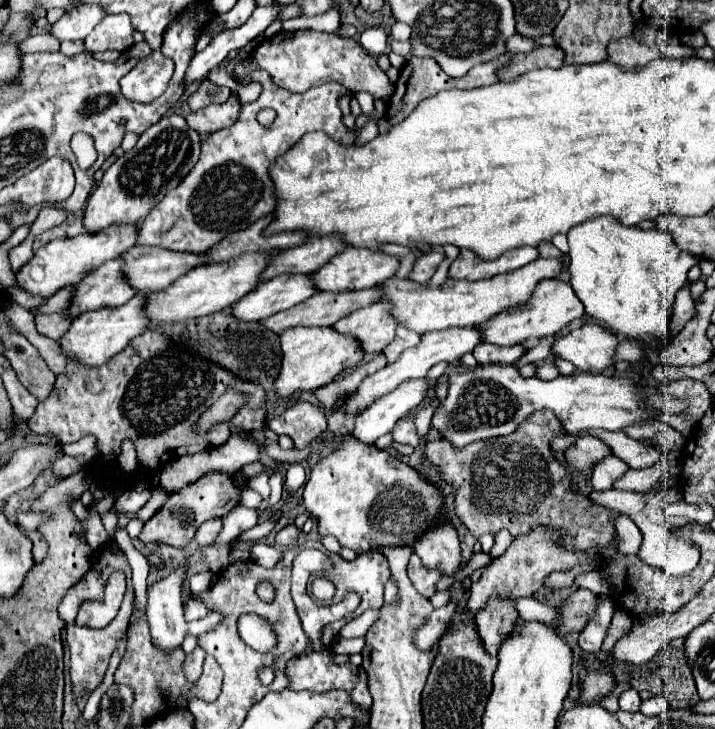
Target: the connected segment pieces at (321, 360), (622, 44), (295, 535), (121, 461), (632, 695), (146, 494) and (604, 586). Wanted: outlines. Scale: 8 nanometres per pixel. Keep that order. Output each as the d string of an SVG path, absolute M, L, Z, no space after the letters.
M288 328L282 332L282 370L276 378L274 390L280 398L286 398L288 394L300 390L300 392L312 392L328 382L332 378L346 370L354 368L364 358L364 350L360 342L348 334L342 334L334 328Z
M630 34L624 40L616 40L608 46L608 60L616 62L618 66L632 70L638 66L648 64L654 58L654 52L650 48L646 48L644 44L640 44L634 34Z
M290 524L276 534L276 544L280 544L282 548L292 548L292 546L296 546L296 540L300 538L300 534L302 534L302 530L296 528L294 524Z
M124 440L121 449L122 451L117 460L117 466L121 471L131 474L138 468L137 453L134 444L130 440Z
M626 690L626 692L622 692L620 694L620 698L618 698L618 702L620 702L620 710L626 710L626 712L638 712L640 710L640 696L638 696L638 692L636 690Z
M147 488L141 492L137 492L132 489L126 490L119 498L116 499L114 513L116 509L120 512L137 512L140 510L145 503L149 500L152 495L154 488Z
M584 572L576 576L576 588L588 588L594 594L608 594L610 596L610 586L606 582L606 578L598 572Z

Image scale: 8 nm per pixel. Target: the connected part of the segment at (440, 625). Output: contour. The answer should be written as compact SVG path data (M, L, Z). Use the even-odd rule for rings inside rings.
M450 602L447 605L435 609L427 618L424 625L414 633L414 643L420 650L428 650L438 641L445 632L447 622L452 619L456 610L456 604Z

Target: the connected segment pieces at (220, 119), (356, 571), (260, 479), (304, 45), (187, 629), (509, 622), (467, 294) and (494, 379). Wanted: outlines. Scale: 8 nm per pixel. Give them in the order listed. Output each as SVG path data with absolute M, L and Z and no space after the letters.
M232 92L224 104L212 104L212 106L206 106L204 110L192 112L186 116L186 122L200 134L218 132L222 128L232 126L238 114L240 114L240 100L238 100L238 94Z
M364 552L364 554L360 554L356 560L344 560L344 558L334 556L334 554L330 554L330 556L334 558L334 569L330 569L330 573L337 575L340 581L345 582L345 593L349 593L353 590L353 592L358 593L362 602L360 602L358 610L354 610L352 614L348 614L348 616L344 616L342 620L334 622L334 632L332 632L332 624L324 626L320 640L326 642L326 646L330 646L332 638L338 636L340 628L342 628L346 622L350 622L352 616L360 616L362 612L366 612L366 610L370 610L370 608L376 608L376 610L378 610L378 608L384 604L384 584L386 584L388 578L390 578L388 562L384 562L384 556L382 556L380 552Z
M262 473L248 481L248 486L262 495L263 499L269 498L270 486L269 476L266 473Z
M282 30L276 36L262 40L254 48L254 54L236 62L234 80L256 72L256 68L266 70L276 86L290 92L304 92L324 82L340 82L352 92L366 90L376 100L382 100L392 94L392 84L376 64L376 56L368 54L354 38L344 38L338 34L324 34L314 30L298 30L298 32Z
M184 560L168 578L158 580L152 588L148 588L148 606L146 606L146 618L148 618L148 626L150 626L150 634L152 634L152 642L156 644L158 650L162 650L164 654L172 652L174 648L180 648L186 634L202 634L204 630L210 630L212 626L216 626L216 622L220 622L220 614L208 614L202 620L194 622L186 622L182 616L182 606L180 606L180 588L184 582L186 572L190 570L190 560Z
M492 598L492 602L488 602L488 606L480 610L480 614L476 614L474 622L484 650L492 656L498 656L502 642L506 642L516 628L518 612L514 610L512 600Z
M538 258L520 270L512 270L508 274L500 274L496 278L486 280L454 280L446 278L446 282L438 288L428 288L416 282L398 280L396 276L384 282L384 300L392 302L392 314L400 324L416 330L418 334L426 334L432 330L444 330L450 326L476 326L494 318L496 314L522 306L530 300L538 282L548 278L558 278L562 274L560 258Z
M452 364L448 370L448 396L438 406L432 416L432 428L442 434L452 446L464 448L476 440L488 440L492 436L506 436L518 428L530 414L538 410L552 410L562 422L564 430L570 434L582 434L592 428L620 430L638 420L650 420L656 412L680 414L684 402L668 396L658 396L654 388L646 388L650 410L642 412L638 404L634 386L626 378L606 378L586 372L574 376L558 376L556 380L540 380L536 376L524 378L514 364L478 364L476 368L466 368L462 364Z

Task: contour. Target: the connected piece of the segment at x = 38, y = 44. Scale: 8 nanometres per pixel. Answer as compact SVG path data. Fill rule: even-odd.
M44 32L44 34L36 34L36 36L30 36L28 40L24 40L22 44L22 50L28 54L28 52L56 52L60 50L60 42Z

